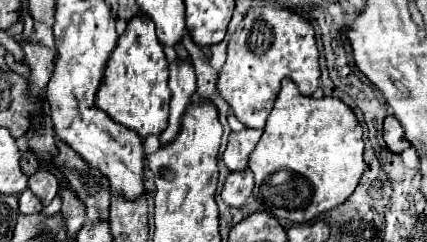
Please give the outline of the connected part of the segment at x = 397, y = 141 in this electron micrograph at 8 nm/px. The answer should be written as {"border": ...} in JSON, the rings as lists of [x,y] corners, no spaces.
{"border":[[[388,115],[384,121],[384,141],[386,141],[388,151],[392,151],[392,153],[402,153],[404,149],[410,147],[410,141],[404,137],[402,125],[392,115]]]}

